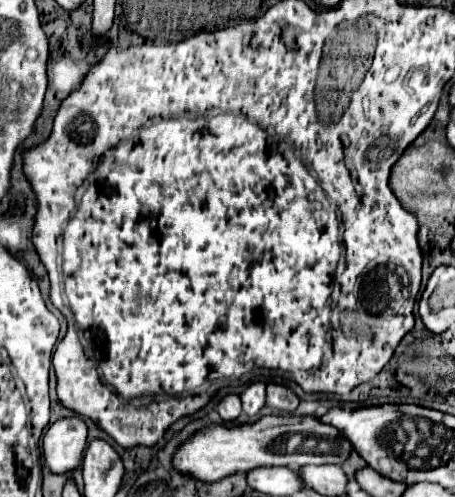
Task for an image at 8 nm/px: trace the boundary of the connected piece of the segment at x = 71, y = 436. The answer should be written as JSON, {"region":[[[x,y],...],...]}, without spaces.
{"region":[[[80,416],[60,418],[48,426],[42,438],[42,450],[48,468],[56,474],[72,472],[78,468],[86,448],[86,436],[86,424]]]}

